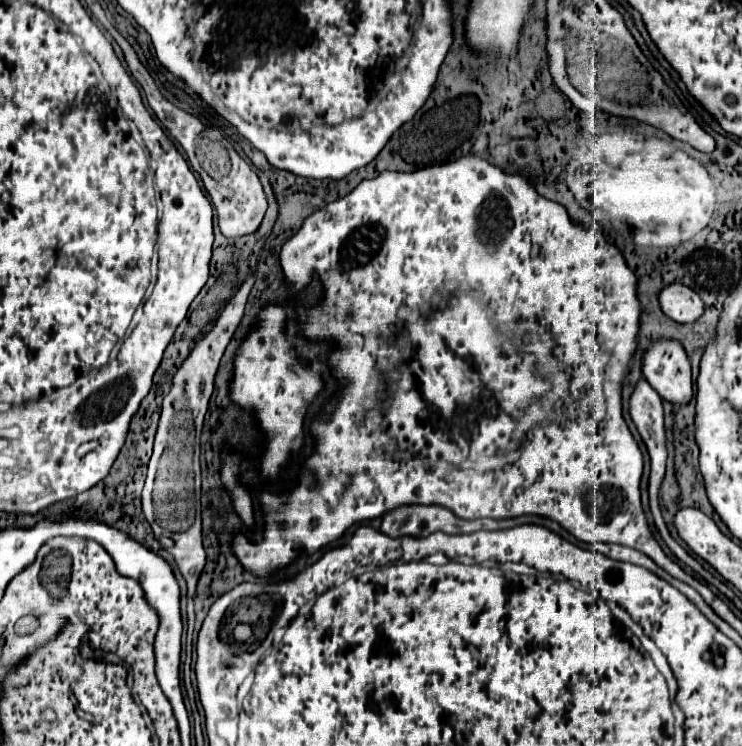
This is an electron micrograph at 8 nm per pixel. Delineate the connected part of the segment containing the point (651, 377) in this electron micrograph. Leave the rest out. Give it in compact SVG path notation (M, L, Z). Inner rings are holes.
M655 339L643 353L643 377L667 401L683 405L691 399L691 365L679 339Z

